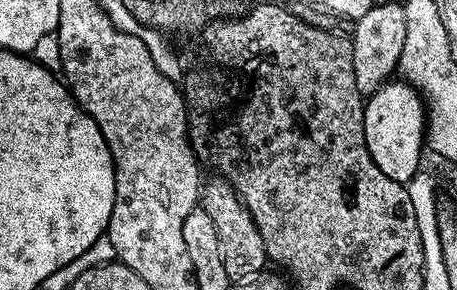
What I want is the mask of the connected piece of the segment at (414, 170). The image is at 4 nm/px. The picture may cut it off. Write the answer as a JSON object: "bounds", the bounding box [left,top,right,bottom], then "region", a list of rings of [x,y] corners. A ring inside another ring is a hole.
{"bounds":[363,81,425,184],"region":[[[388,81],[363,105],[365,141],[377,169],[398,183],[407,184],[420,174],[419,158],[425,152],[425,100],[410,83]]]}

